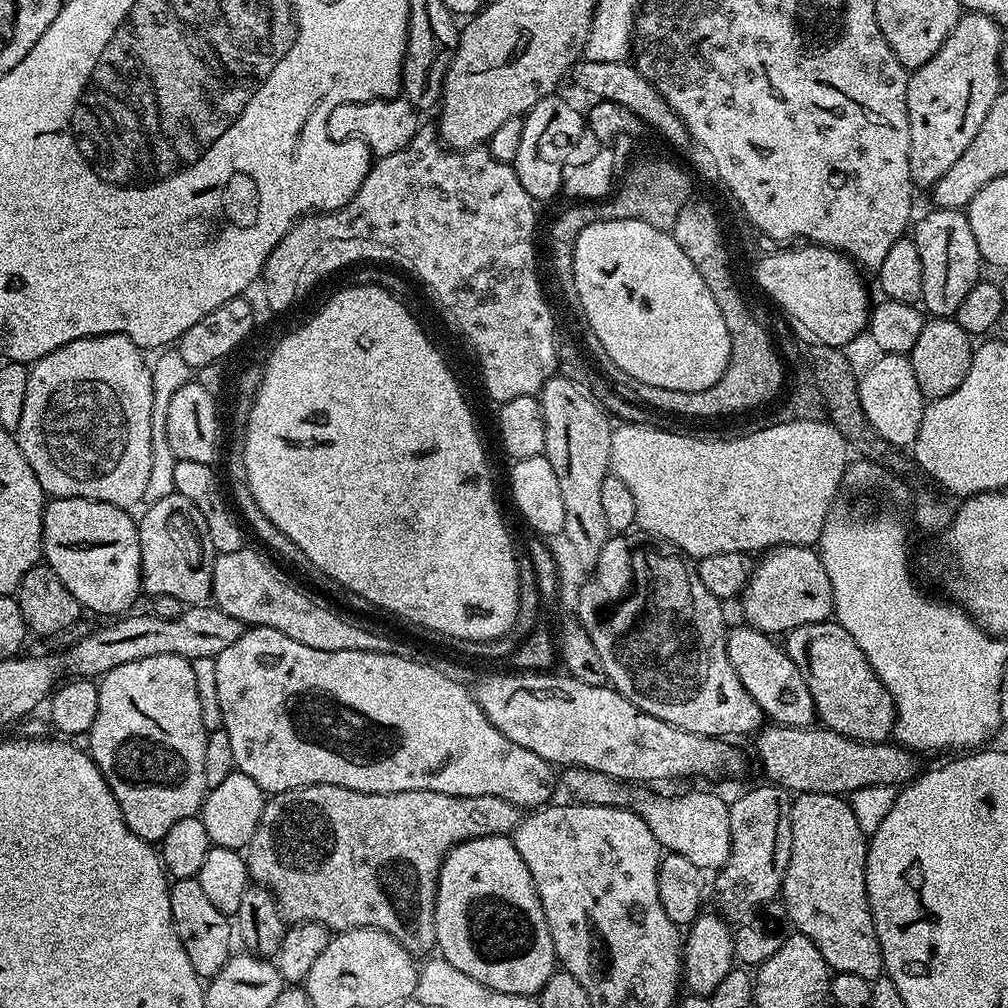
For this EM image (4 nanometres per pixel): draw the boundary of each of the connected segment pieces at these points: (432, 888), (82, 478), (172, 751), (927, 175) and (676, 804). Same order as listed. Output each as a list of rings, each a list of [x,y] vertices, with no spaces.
[[[311,784],[294,790],[277,792],[269,795],[264,802],[262,818],[254,830],[246,849],[248,875],[255,883],[268,888],[274,894],[276,905],[284,914],[285,921],[292,924],[320,924],[333,933],[346,932],[350,928],[377,928],[390,938],[394,938],[408,952],[433,951],[436,948],[436,927],[434,926],[434,906],[438,890],[438,874],[446,854],[455,844],[461,844],[483,836],[508,836],[518,826],[522,809],[514,802],[506,802],[506,798],[494,798],[490,794],[481,796],[451,796],[438,794],[430,790],[410,790],[409,792],[359,792],[346,786],[333,784]]]
[[[91,336],[70,342],[36,361],[28,369],[26,382],[26,406],[22,409],[22,422],[18,422],[18,430],[14,433],[20,444],[26,462],[30,462],[30,470],[38,478],[42,490],[49,497],[55,498],[90,498],[98,502],[110,502],[125,510],[143,501],[146,494],[146,482],[150,478],[150,454],[152,453],[152,370],[149,361],[144,361],[145,353],[136,347],[129,336]]]
[[[158,654],[154,658],[138,658],[138,662],[114,666],[99,677],[98,706],[94,726],[86,733],[86,748],[94,763],[104,772],[114,798],[118,798],[126,826],[130,826],[138,838],[159,842],[174,822],[182,822],[182,818],[195,816],[203,809],[204,798],[210,791],[206,782],[208,734],[202,724],[192,661],[185,656]]]
[[[980,12],[961,15],[954,30],[950,30],[946,42],[942,42],[938,54],[934,54],[930,62],[926,62],[909,75],[906,106],[910,122],[910,174],[917,189],[931,189],[932,185],[938,182],[938,178],[942,178],[942,174],[946,174],[946,170],[954,166],[966,146],[974,142],[974,134],[978,134],[990,106],[996,101],[996,95],[1002,91],[1000,32],[1001,25]]]
[[[565,767],[564,788],[569,792],[573,801],[581,804],[593,804],[594,806],[614,806],[615,808],[629,807],[639,814],[642,822],[650,826],[650,834],[661,846],[665,853],[673,852],[682,854],[682,858],[690,858],[694,866],[705,870],[719,870],[731,854],[731,832],[730,814],[728,813],[729,801],[723,800],[720,796],[715,796],[712,792],[684,792],[681,796],[655,796],[652,792],[647,792],[647,787],[633,786],[631,783],[615,780],[601,772],[590,772],[586,768]]]

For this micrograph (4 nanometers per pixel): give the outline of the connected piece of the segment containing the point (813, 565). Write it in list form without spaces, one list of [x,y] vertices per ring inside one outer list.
[[[779,544],[777,548],[767,549],[755,561],[744,591],[738,597],[738,603],[744,611],[745,618],[748,619],[745,620],[747,627],[769,634],[777,634],[776,632],[787,634],[793,632],[798,626],[828,620],[833,615],[832,587],[830,578],[826,578],[826,566],[822,566],[819,551],[812,546],[794,546],[793,544]]]

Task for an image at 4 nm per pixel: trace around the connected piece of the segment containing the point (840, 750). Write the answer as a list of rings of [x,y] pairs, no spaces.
[[[768,726],[755,737],[756,752],[764,763],[764,772],[773,785],[780,785],[792,794],[802,792],[821,792],[844,796],[851,794],[862,786],[878,786],[891,784],[903,786],[921,771],[917,753],[895,743],[863,744],[861,740],[851,740],[842,734],[832,732],[823,726],[809,726],[807,728],[786,728],[783,726]]]

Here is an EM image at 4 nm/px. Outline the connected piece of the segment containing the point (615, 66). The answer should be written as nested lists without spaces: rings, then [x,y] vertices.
[[[581,59],[574,69],[574,77],[596,100],[609,100],[618,102],[618,106],[626,106],[639,118],[641,125],[653,128],[664,140],[672,144],[689,143],[690,137],[686,126],[678,118],[678,114],[672,109],[662,94],[642,74],[632,62],[590,62]]]

